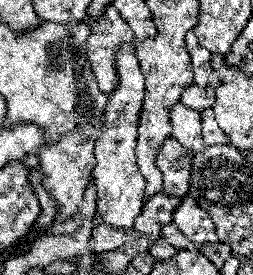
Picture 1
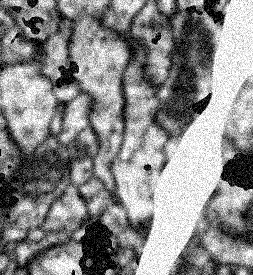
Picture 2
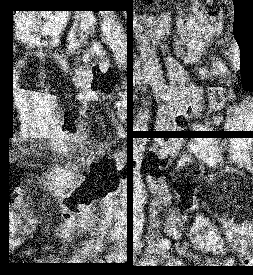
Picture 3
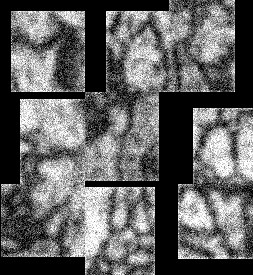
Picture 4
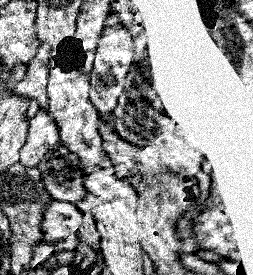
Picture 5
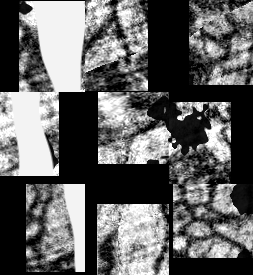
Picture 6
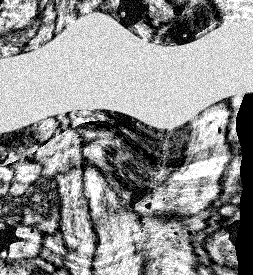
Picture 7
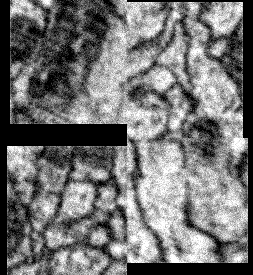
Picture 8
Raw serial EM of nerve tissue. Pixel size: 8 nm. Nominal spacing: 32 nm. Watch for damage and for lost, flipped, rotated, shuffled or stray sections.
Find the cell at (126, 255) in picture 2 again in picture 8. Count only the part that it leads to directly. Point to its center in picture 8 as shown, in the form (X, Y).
(119, 251)

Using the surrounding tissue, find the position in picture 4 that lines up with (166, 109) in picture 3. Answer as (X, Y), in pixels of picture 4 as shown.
(147, 92)

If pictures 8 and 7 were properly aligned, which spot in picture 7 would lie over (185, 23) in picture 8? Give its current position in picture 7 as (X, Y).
(55, 0)

